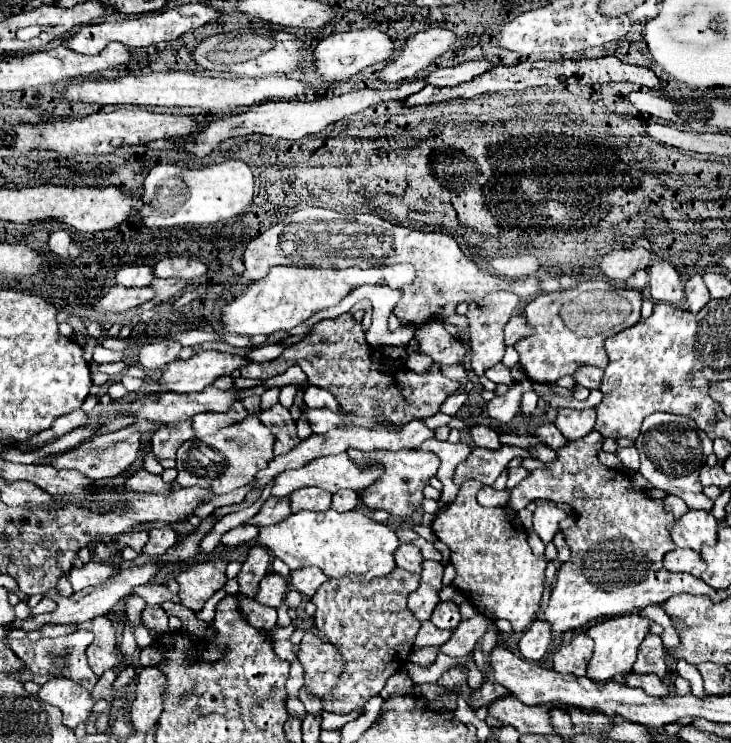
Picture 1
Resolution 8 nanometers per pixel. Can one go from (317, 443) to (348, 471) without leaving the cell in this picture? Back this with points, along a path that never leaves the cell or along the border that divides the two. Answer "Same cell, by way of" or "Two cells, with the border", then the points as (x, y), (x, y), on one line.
Two cells, with the border (274, 479), (278, 474), (286, 470), (301, 468), (310, 460), (347, 451)

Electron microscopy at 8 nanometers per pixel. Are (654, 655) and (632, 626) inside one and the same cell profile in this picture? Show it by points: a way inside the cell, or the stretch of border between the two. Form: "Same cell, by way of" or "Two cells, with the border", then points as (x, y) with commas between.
Two cells, with the border (633, 671), (634, 662), (637, 660), (638, 657), (638, 648), (640, 647), (642, 640), (644, 640), (644, 638), (650, 633)

